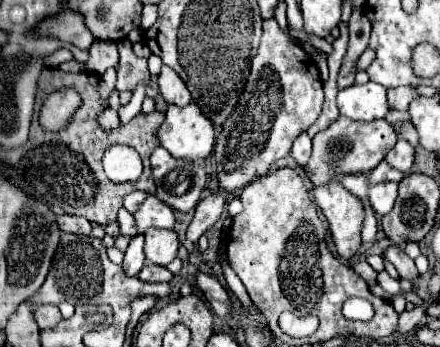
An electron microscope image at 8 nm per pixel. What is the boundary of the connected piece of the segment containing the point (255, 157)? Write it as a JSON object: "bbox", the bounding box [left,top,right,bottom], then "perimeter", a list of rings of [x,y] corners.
{"bbox":[216,18,322,194],"perimeter":[[[276,18],[264,20],[260,48],[252,60],[252,72],[244,96],[240,96],[240,106],[216,136],[218,186],[232,194],[264,176],[278,160],[288,156],[296,136],[316,122],[322,102],[322,82],[312,56],[278,26]]]}

